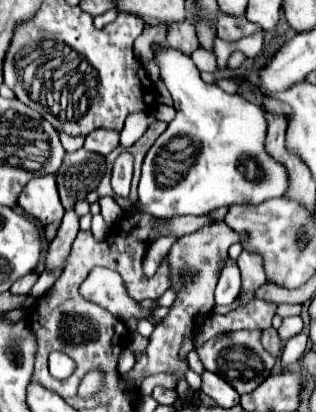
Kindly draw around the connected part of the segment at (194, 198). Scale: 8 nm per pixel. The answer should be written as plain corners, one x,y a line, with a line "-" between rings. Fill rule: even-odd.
162,43
154,45
154,61
160,69
160,79
164,81
174,99
176,119
156,139
152,151
148,151
144,159
138,185
140,211
162,219
172,219
180,215
208,215
210,211
218,207
230,207
232,203
258,205
266,199
282,197
288,189
288,175
284,167
272,157
268,157
268,153
264,151
266,117
262,107
244,99
242,95
228,95
220,87
204,83
192,59
178,49
166,47
-
174,137
188,137
192,143
198,145
198,163
188,167
186,173
172,171
166,165
168,161
160,159
162,149
-
246,159
258,163
262,171
260,177
246,177
246,169
242,165

